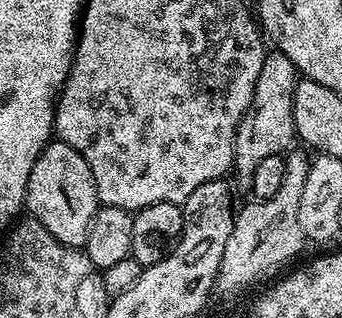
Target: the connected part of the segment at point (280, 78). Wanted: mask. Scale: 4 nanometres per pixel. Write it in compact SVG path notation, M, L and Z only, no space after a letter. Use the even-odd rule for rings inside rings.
M277 50L265 54L262 73L258 73L258 81L254 85L254 97L236 130L234 171L240 174L244 189L251 188L254 169L258 169L266 157L284 155L293 146L296 139L294 89L297 82L298 72L290 57Z

